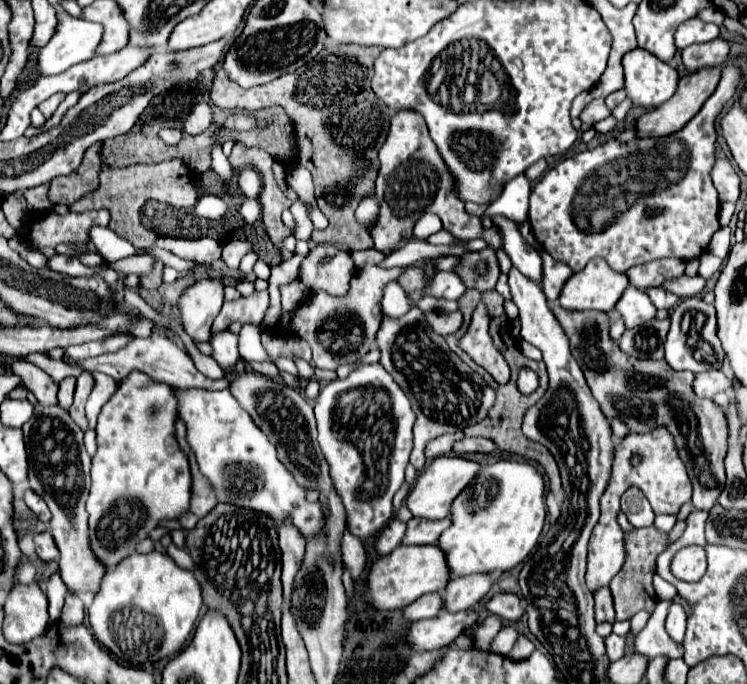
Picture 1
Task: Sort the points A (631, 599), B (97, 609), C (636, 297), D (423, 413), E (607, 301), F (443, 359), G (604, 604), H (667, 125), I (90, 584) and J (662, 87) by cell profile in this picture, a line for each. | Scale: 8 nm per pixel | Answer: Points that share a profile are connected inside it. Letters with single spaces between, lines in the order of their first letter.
A
B
C
D F
E
G
H
I
J

